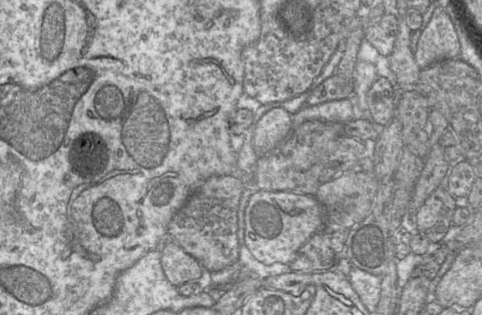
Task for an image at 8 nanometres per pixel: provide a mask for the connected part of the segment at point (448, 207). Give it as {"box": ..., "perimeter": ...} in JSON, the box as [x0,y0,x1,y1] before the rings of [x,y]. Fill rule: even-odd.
{"box":[414,187,456,244],"perimeter":[[[443,187],[436,188],[414,215],[414,228],[432,244],[442,242],[452,226],[456,198]]]}

